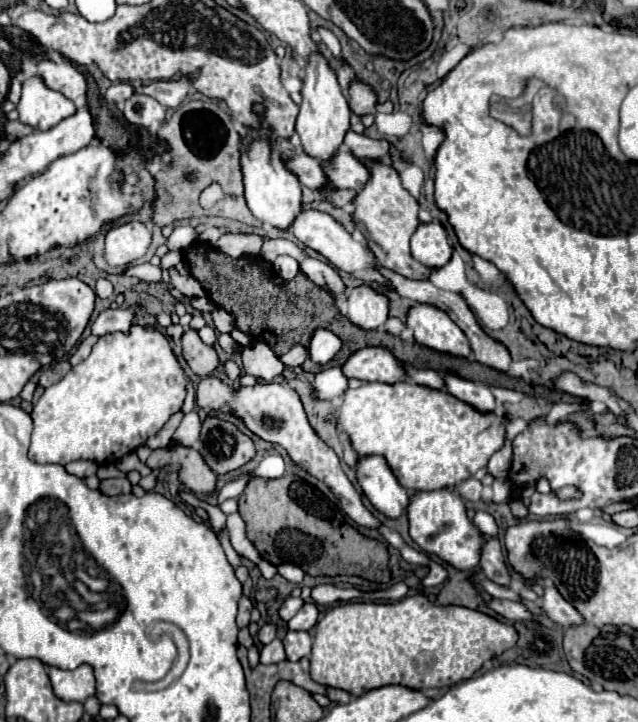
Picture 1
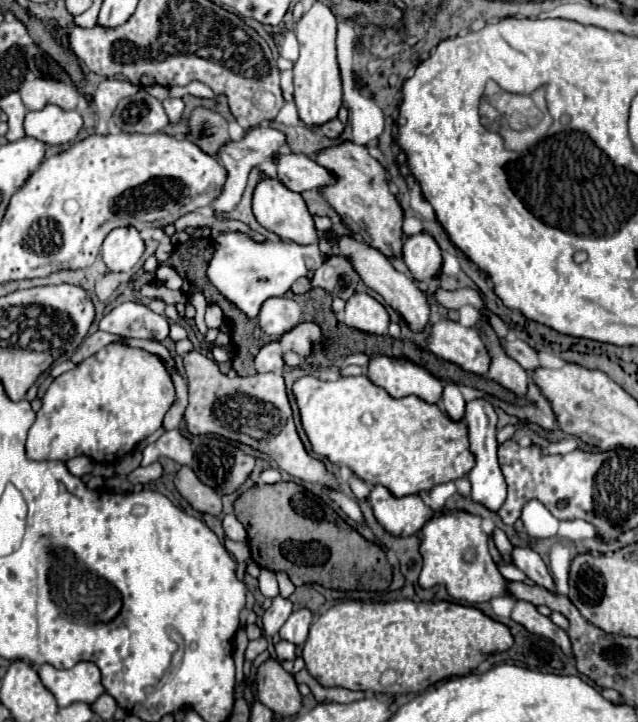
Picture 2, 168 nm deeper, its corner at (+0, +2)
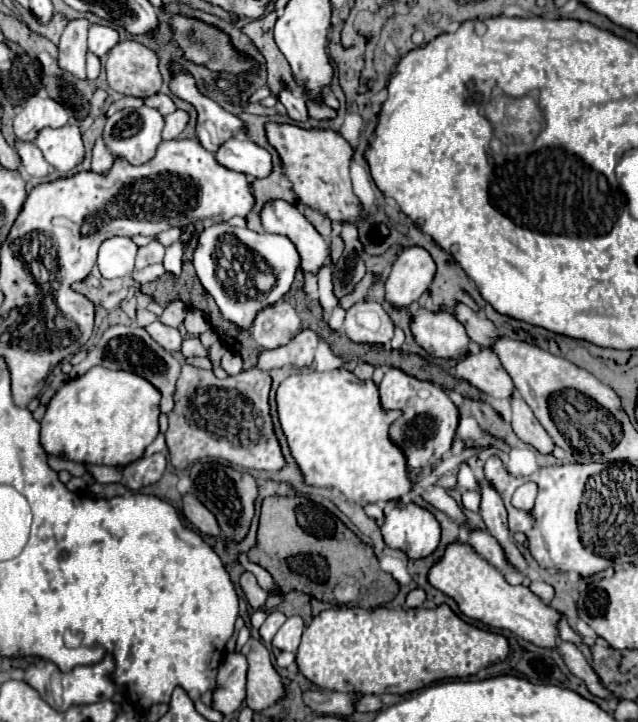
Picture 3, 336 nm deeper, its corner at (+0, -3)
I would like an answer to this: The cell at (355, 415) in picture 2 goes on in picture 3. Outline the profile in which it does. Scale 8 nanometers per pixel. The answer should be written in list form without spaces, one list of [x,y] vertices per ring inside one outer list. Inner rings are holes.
[[[345,368],[329,372],[301,372],[285,378],[275,392],[277,416],[293,460],[297,462],[307,486],[335,488],[349,502],[367,506],[371,502],[397,500],[411,490],[411,478],[405,468],[403,452],[389,440],[389,424],[401,416],[399,410],[381,410],[379,392],[373,380],[359,380]]]

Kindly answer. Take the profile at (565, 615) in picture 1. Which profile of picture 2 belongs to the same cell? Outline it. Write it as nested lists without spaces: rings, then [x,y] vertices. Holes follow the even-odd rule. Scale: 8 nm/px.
[[[515,547],[513,549],[513,565],[519,567],[531,581],[535,581],[539,587],[543,589],[549,589],[551,593],[557,593],[557,587],[545,567],[545,563],[541,561],[541,557],[531,551],[531,549],[521,549],[521,547]]]

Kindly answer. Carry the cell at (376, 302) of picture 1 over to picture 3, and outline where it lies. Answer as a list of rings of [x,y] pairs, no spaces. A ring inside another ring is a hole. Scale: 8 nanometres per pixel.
[[[357,302],[347,310],[345,334],[357,344],[387,346],[393,338],[393,322],[379,302]]]

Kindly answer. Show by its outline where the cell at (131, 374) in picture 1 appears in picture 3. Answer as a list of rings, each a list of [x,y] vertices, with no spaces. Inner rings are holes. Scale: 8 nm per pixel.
[[[95,366],[87,374],[69,380],[51,398],[41,420],[41,446],[47,454],[63,454],[79,464],[127,466],[139,460],[159,434],[159,400],[161,394],[145,378]]]

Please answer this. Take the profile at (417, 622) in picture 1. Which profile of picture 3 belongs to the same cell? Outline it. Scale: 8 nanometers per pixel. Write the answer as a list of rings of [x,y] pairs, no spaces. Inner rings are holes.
[[[441,604],[435,610],[365,610],[342,606],[323,610],[311,620],[311,624],[303,632],[297,650],[297,666],[299,672],[319,688],[361,694],[407,694],[425,688],[437,680],[473,676],[477,674],[477,670],[487,668],[493,662],[505,660],[507,654],[509,644],[501,634],[485,632],[463,622],[447,604]]]

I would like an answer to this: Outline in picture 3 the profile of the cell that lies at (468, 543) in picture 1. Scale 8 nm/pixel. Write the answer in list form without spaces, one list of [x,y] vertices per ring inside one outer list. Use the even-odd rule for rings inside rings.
[[[449,544],[443,558],[429,570],[429,582],[445,596],[453,598],[459,604],[459,610],[491,628],[511,630],[515,636],[541,646],[555,650],[559,644],[557,624],[563,618],[561,612],[545,604],[525,586],[511,586],[503,574],[485,562],[469,544]]]

